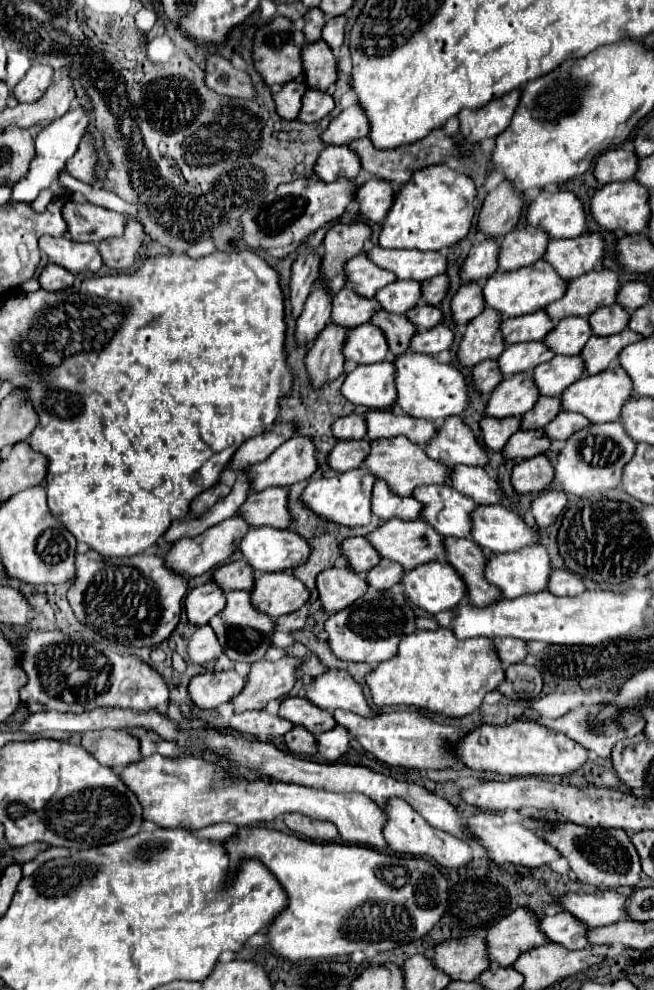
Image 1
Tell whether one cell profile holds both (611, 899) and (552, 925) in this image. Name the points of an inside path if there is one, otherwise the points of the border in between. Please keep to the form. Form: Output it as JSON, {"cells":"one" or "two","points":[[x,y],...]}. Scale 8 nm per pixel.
{"cells":"two","points":[[558,909],[564,909],[568,912],[571,912],[572,914],[574,914],[576,918],[579,918],[584,924],[587,924],[589,926],[589,929]]}

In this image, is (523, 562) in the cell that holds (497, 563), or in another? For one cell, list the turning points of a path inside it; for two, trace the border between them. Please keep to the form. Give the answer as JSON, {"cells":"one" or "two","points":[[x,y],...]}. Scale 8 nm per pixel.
{"cells":"one","points":[[501,558]]}

